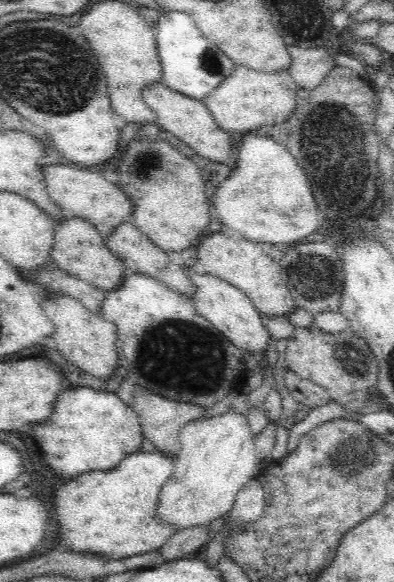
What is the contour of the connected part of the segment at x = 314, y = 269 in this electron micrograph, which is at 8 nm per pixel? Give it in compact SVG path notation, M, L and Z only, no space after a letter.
M315 236L306 241L289 244L285 252L277 254L277 262L281 268L281 279L297 308L305 309L311 314L324 311L340 312L344 273L342 261L333 247Z

